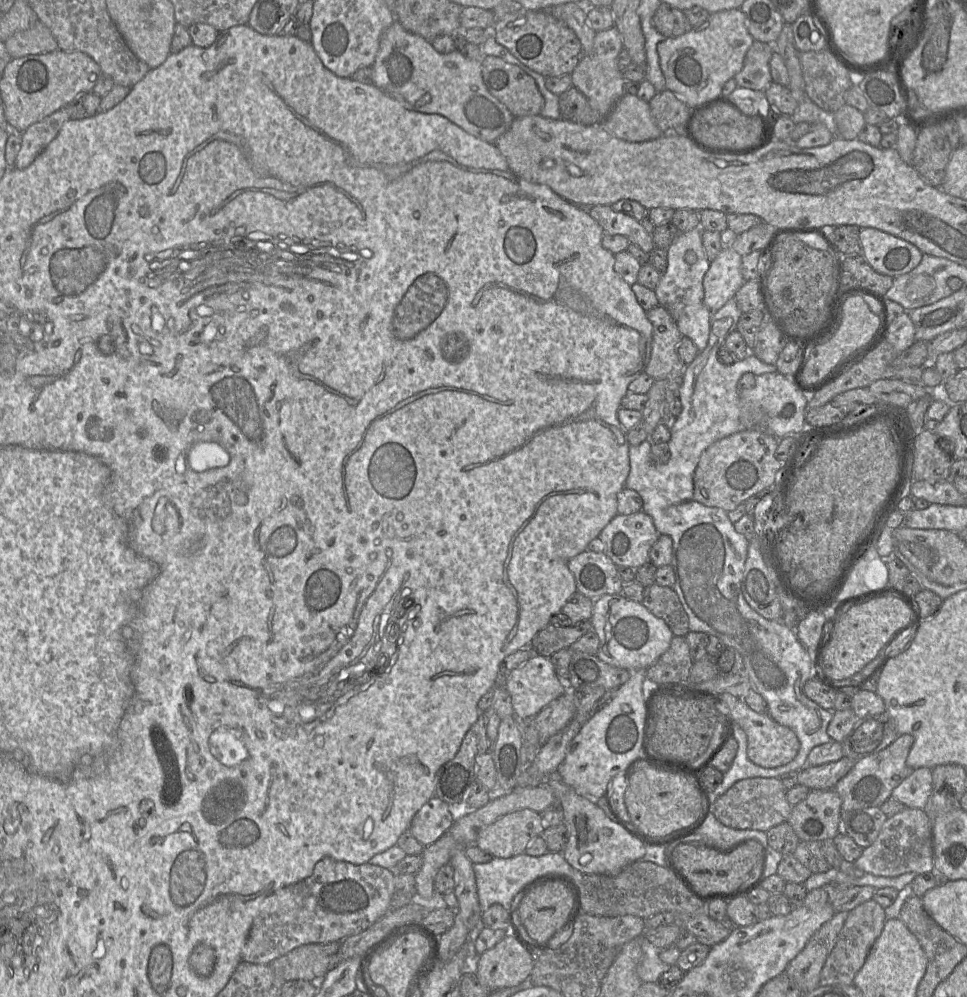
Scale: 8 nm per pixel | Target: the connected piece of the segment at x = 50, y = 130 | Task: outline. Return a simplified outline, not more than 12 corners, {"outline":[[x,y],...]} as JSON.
{"outline":[[65,107],[22,132],[14,167],[25,169],[69,120]]}

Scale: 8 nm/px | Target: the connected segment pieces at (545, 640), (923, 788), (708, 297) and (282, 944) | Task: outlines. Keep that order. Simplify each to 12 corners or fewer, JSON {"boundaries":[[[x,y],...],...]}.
{"boundaries":[[[590,621],[549,624],[534,636],[535,654],[549,658],[591,630]],[[917,768],[892,792],[906,807],[925,809],[932,769]],[[729,245],[710,262],[704,304],[716,312],[746,282]],[[326,857],[263,901],[242,962],[341,942],[390,909],[395,875]]]}

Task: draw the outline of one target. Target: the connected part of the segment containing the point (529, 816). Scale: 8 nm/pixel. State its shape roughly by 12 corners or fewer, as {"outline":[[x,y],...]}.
{"outline":[[522,809],[483,828],[476,845],[493,857],[524,853],[544,830]]}

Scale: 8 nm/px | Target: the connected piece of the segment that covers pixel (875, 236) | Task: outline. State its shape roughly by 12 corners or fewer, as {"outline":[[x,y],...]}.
{"outline":[[860,228],[861,255],[878,273],[897,277],[923,253],[876,228]]}

